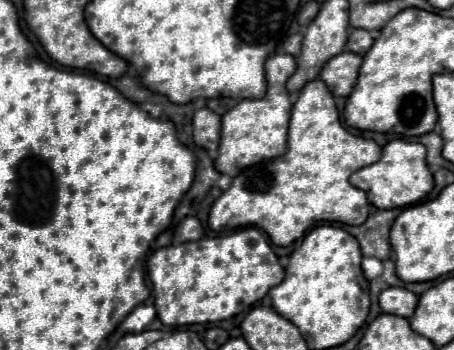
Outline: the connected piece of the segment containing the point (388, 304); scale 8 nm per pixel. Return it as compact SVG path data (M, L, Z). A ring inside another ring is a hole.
M386 288L380 294L380 310L394 316L410 318L414 314L416 304L418 304L418 298L406 288Z

